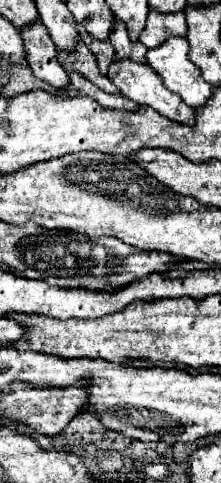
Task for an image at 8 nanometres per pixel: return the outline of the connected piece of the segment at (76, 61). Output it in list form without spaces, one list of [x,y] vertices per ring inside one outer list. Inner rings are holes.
[[[82,40],[78,42],[78,48],[74,50],[74,54],[72,52],[70,54],[64,54],[64,52],[58,50],[58,58],[60,58],[60,64],[66,68],[66,72],[78,72],[78,74],[82,74],[84,78],[88,78],[92,84],[96,84],[100,90],[104,90],[108,94],[118,94],[120,92],[108,80],[108,76],[100,74],[94,54],[86,48],[86,44]]]

